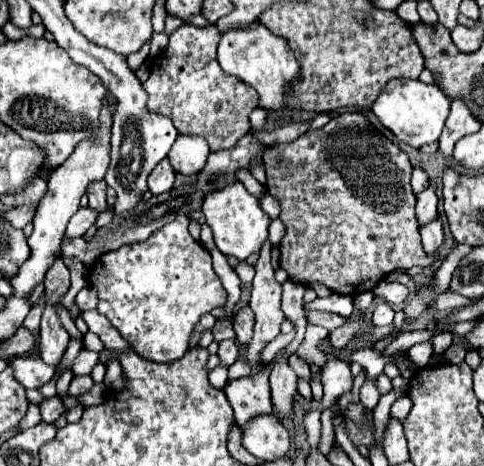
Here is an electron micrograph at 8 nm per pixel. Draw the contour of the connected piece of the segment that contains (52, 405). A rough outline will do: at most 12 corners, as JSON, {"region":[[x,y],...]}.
{"region":[[60,398],[40,404],[42,420],[52,424],[66,408]]}

